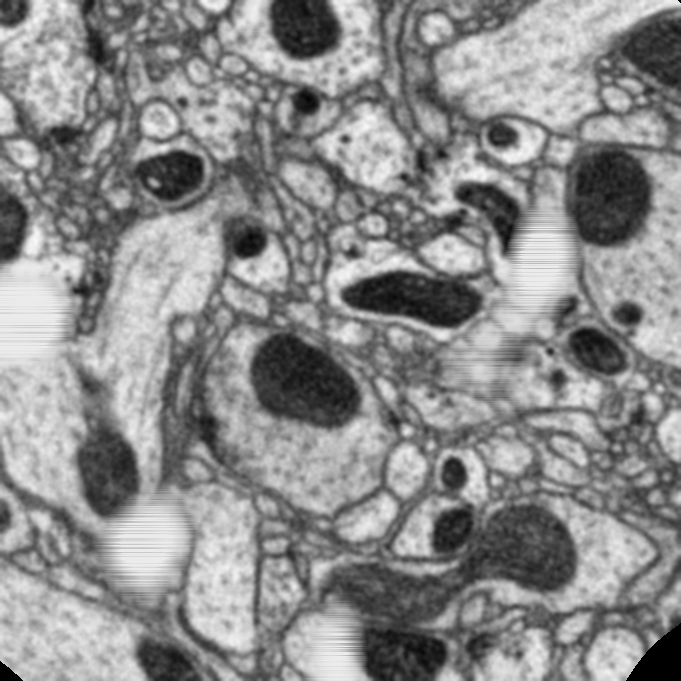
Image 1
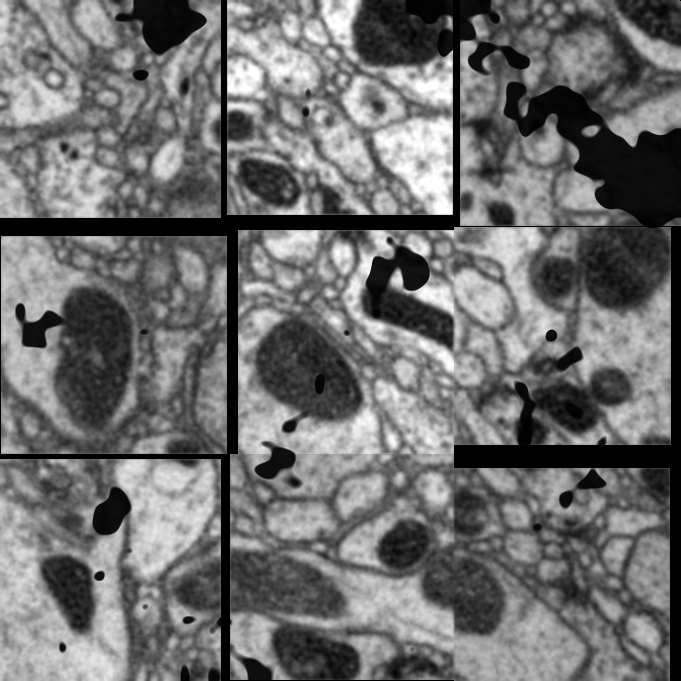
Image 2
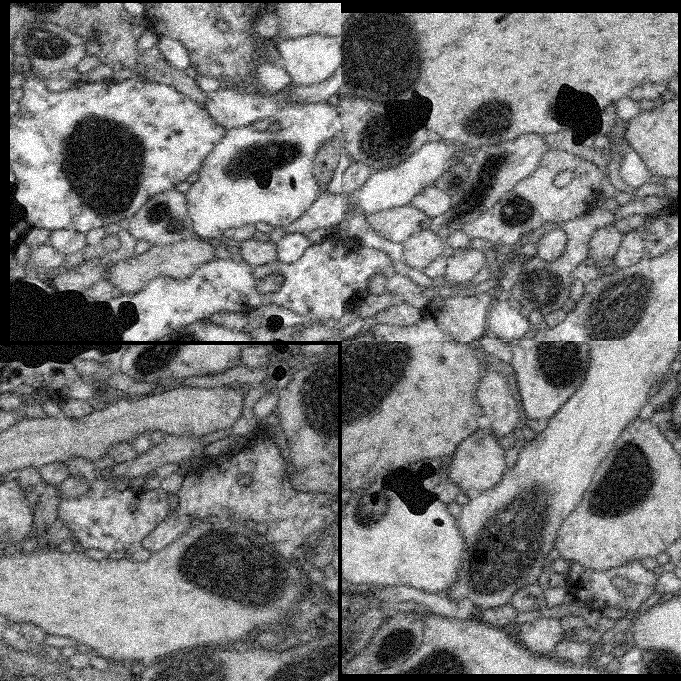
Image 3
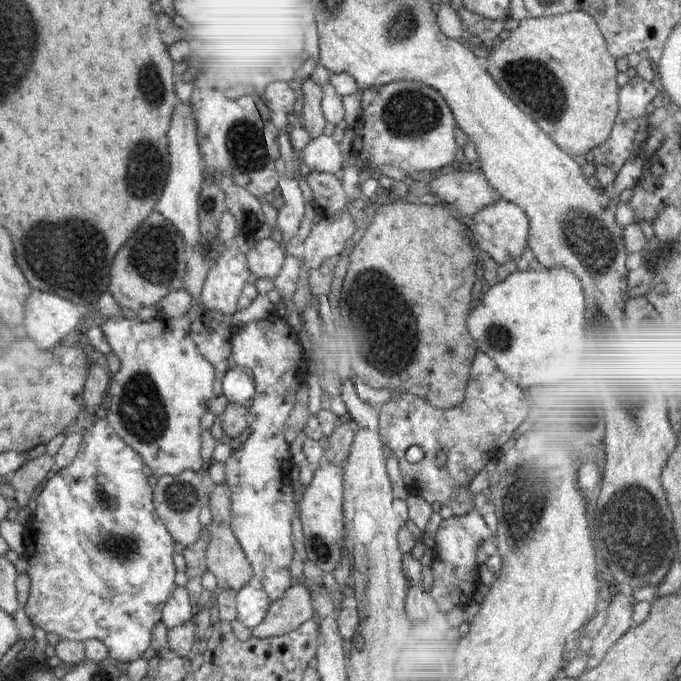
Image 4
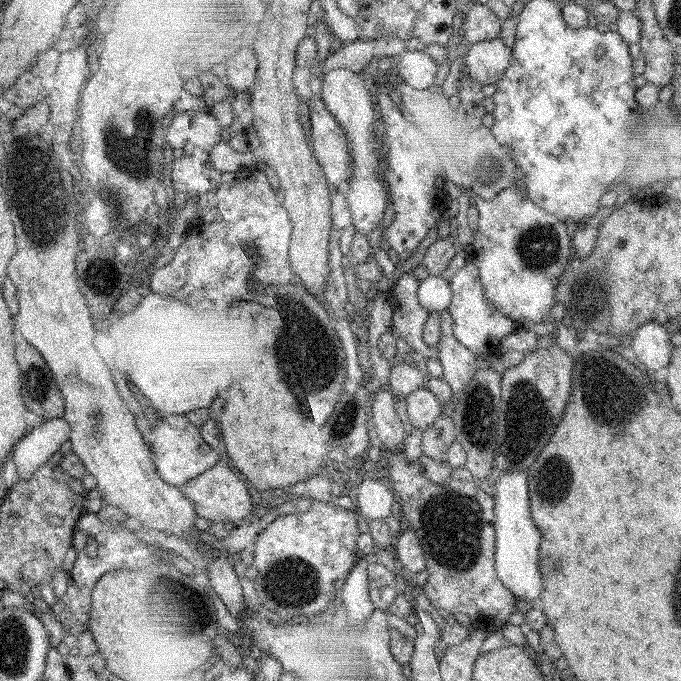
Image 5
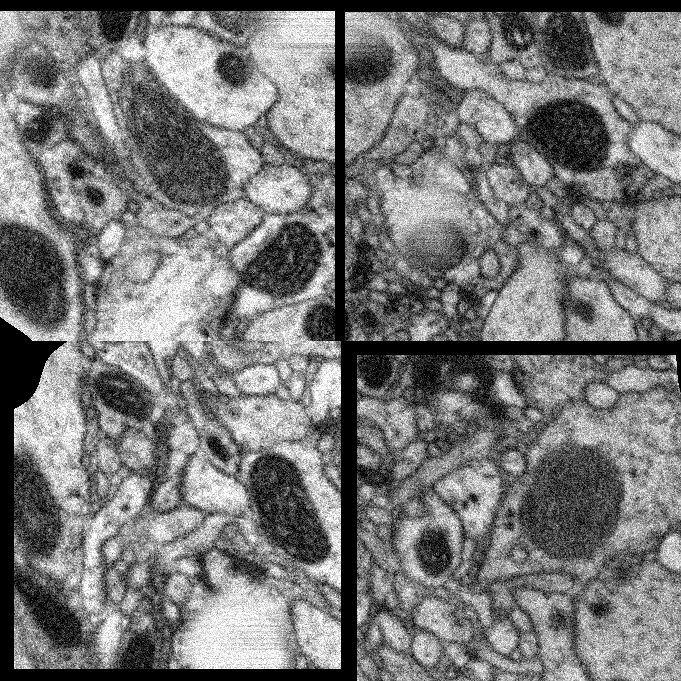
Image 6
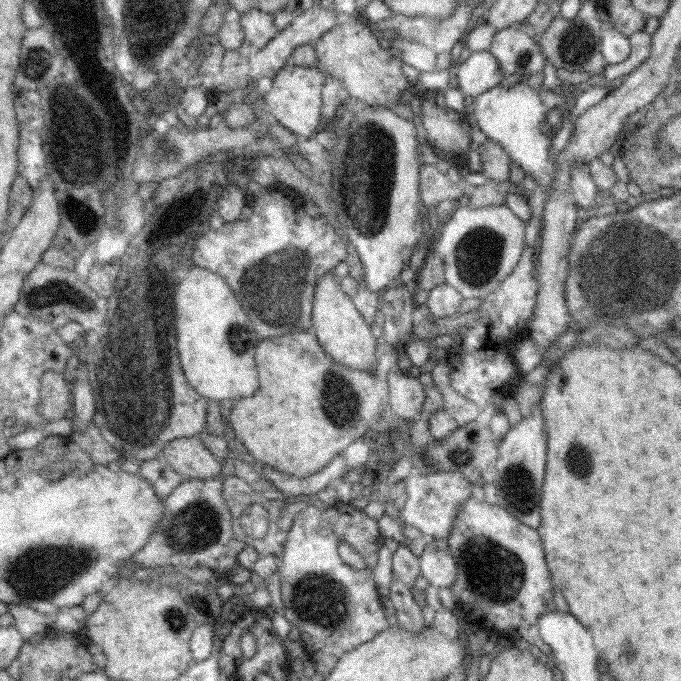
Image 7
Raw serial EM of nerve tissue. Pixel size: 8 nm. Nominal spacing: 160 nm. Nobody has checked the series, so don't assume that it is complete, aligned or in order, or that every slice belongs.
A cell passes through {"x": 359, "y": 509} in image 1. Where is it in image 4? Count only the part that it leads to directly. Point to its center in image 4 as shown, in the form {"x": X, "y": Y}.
{"x": 501, "y": 226}

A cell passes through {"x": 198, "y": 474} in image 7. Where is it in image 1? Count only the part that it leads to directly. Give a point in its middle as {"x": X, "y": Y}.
{"x": 408, "y": 467}

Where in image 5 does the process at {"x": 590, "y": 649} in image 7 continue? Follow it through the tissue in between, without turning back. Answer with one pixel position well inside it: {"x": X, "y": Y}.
{"x": 517, "y": 540}

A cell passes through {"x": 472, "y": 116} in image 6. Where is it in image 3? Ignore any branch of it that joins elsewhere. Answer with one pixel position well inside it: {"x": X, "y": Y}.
{"x": 505, "y": 322}

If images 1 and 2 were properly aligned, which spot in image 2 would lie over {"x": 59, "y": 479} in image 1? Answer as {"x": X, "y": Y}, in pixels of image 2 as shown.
{"x": 31, "y": 396}

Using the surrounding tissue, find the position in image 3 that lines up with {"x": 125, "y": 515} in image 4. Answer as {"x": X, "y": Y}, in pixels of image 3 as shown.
{"x": 142, "y": 167}

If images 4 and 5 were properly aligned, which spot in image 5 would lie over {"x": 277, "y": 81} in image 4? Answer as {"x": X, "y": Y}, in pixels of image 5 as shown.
{"x": 414, "y": 569}

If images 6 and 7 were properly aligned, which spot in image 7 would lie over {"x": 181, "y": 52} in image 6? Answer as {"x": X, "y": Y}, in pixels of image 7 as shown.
{"x": 187, "y": 302}

